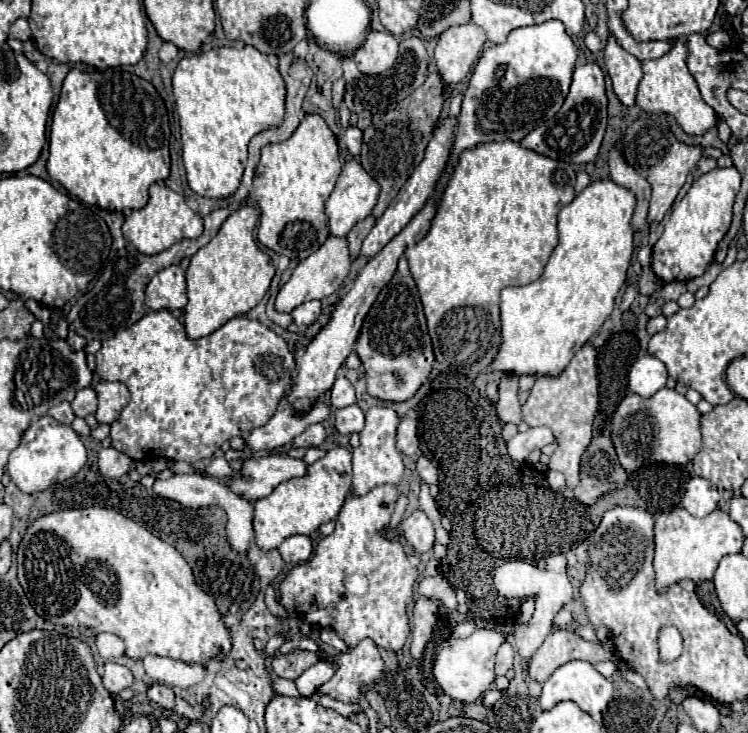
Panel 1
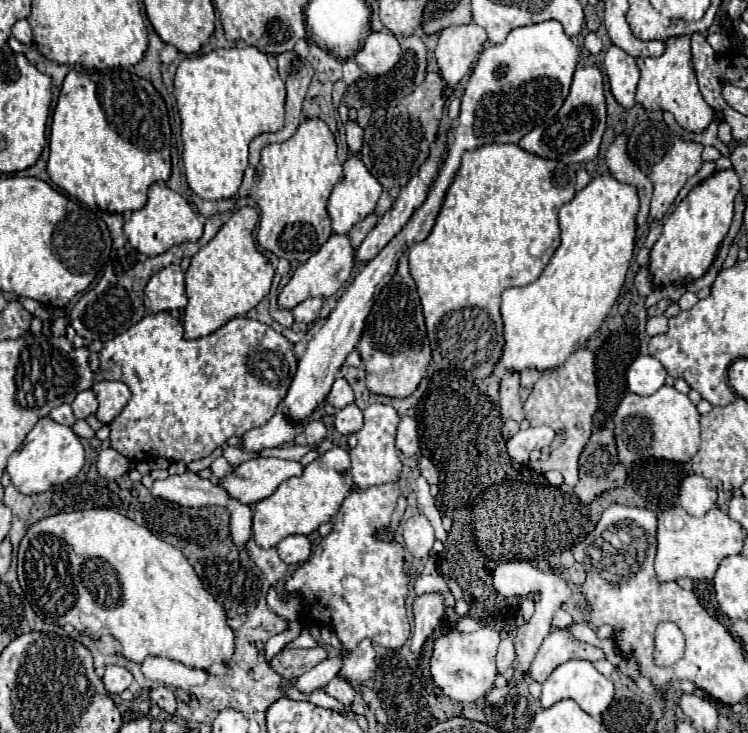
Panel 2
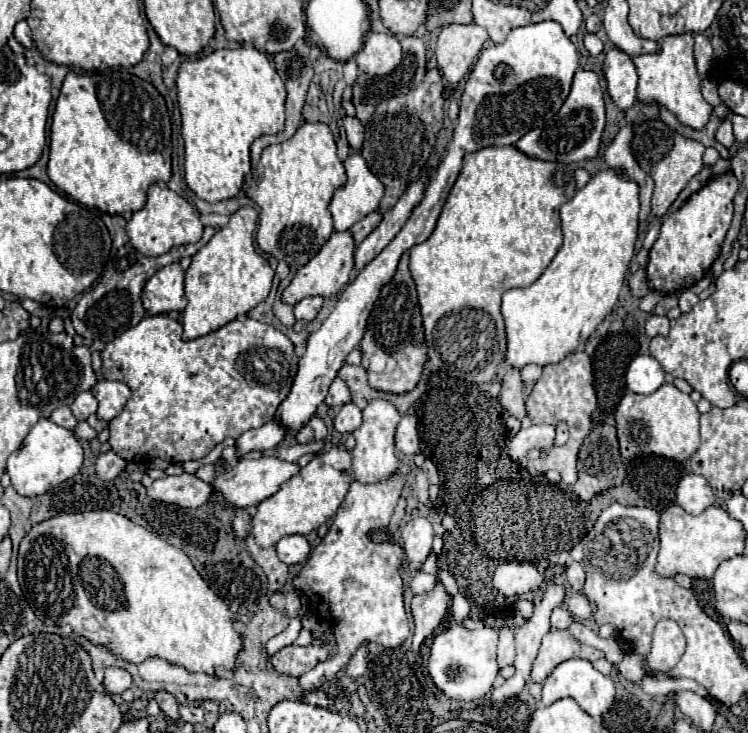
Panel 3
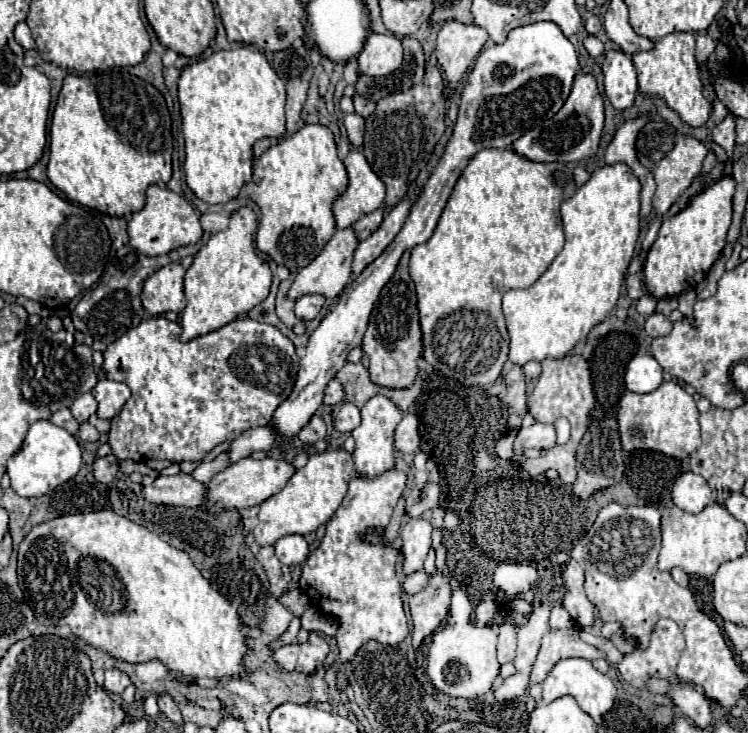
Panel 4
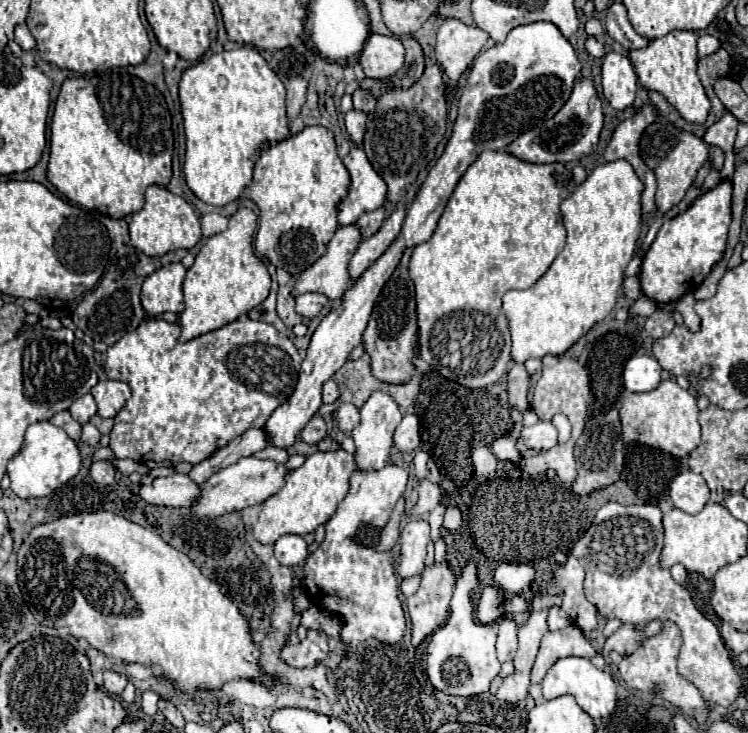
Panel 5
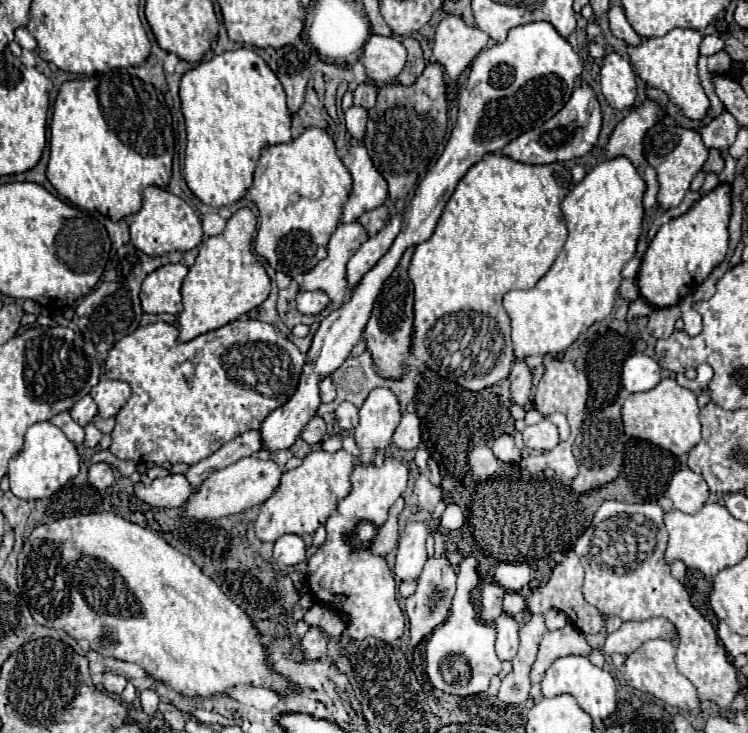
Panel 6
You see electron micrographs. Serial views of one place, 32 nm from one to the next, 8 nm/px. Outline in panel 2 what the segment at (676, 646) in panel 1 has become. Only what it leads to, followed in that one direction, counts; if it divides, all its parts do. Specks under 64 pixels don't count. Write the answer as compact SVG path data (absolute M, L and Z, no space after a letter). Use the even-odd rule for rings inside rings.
M672 622L660 624L656 630L656 664L668 666L684 654L684 636Z

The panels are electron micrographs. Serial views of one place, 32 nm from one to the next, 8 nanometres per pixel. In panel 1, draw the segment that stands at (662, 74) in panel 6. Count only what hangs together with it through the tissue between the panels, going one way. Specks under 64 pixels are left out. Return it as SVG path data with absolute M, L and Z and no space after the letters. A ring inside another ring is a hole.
M674 40L672 50L668 54L664 54L658 60L644 60L642 62L644 78L638 86L636 104L648 114L658 114L658 116L670 114L686 134L706 134L712 126L716 126L718 116L702 100L700 90L696 88L696 82L692 80L692 74L688 72L688 66L684 64L686 54L688 54L688 48L684 40Z

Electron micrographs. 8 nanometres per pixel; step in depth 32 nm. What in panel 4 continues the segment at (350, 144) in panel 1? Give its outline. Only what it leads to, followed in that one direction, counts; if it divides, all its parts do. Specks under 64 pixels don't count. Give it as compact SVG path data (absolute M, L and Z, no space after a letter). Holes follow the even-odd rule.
M356 112L346 114L344 116L344 126L346 126L346 134L348 134L350 144L354 148L360 148L362 146L362 136L364 136L364 118L358 116Z

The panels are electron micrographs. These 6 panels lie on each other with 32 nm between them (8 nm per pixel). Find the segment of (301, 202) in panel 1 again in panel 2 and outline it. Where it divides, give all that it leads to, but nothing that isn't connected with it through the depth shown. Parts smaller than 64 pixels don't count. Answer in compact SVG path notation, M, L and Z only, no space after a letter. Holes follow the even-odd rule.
M306 118L292 138L262 148L262 160L256 166L254 188L250 192L260 206L256 236L260 246L278 258L288 258L294 266L308 260L332 234L326 204L340 176L342 164L336 156L334 134L320 118Z

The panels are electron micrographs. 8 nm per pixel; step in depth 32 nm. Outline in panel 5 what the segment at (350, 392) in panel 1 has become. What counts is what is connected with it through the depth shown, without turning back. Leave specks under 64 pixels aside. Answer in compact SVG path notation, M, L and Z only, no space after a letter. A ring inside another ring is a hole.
M328 380L328 384L324 384L324 392L322 392L322 400L324 404L334 404L340 398L340 390L336 380Z

